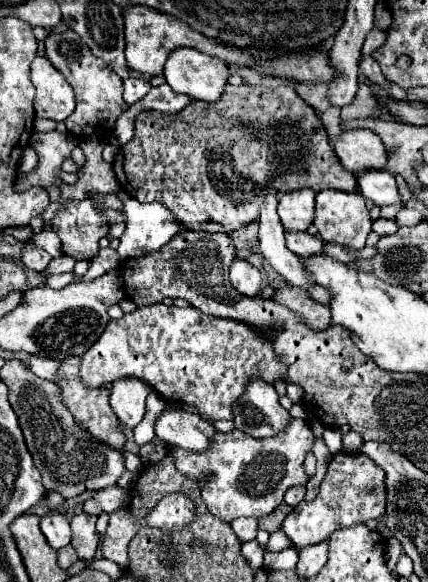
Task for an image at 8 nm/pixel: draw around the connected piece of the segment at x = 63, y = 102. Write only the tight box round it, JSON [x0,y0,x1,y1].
[32,56,74,122]

